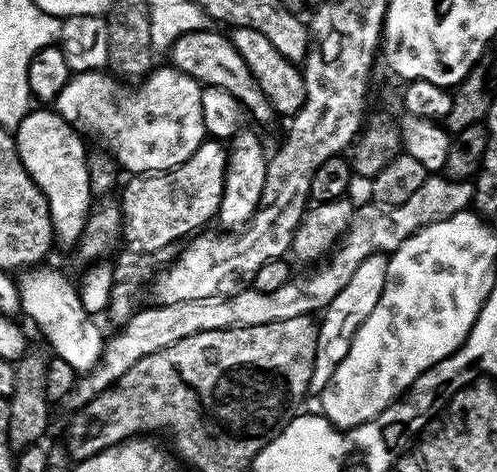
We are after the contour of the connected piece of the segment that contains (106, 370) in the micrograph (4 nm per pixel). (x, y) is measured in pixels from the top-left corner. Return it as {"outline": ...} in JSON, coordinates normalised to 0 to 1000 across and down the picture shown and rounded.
{"outline":[[[891,367],[857,369],[851,392],[811,434],[771,434],[736,426],[712,445],[702,483],[686,500],[676,523],[662,534],[644,561],[632,564],[616,583],[584,587],[577,604],[553,612],[553,621],[529,621],[495,612],[477,625],[459,625],[453,633],[402,633],[400,638],[360,638],[352,646],[316,642],[308,650],[270,657],[258,684],[241,695],[237,710],[209,720],[203,761],[185,786],[157,801],[147,831],[135,847],[137,860],[161,867],[193,837],[217,824],[272,765],[312,748],[320,739],[336,739],[336,731],[352,731],[352,722],[368,722],[368,714],[384,714],[392,706],[408,706],[425,697],[457,697],[459,693],[503,693],[505,689],[537,689],[545,680],[577,680],[577,672],[630,667],[652,659],[664,638],[706,595],[714,568],[738,544],[787,536],[819,502],[833,498],[843,485],[867,477],[885,464],[907,460],[926,447],[946,445],[952,428],[952,388],[942,379],[903,379]]]}

